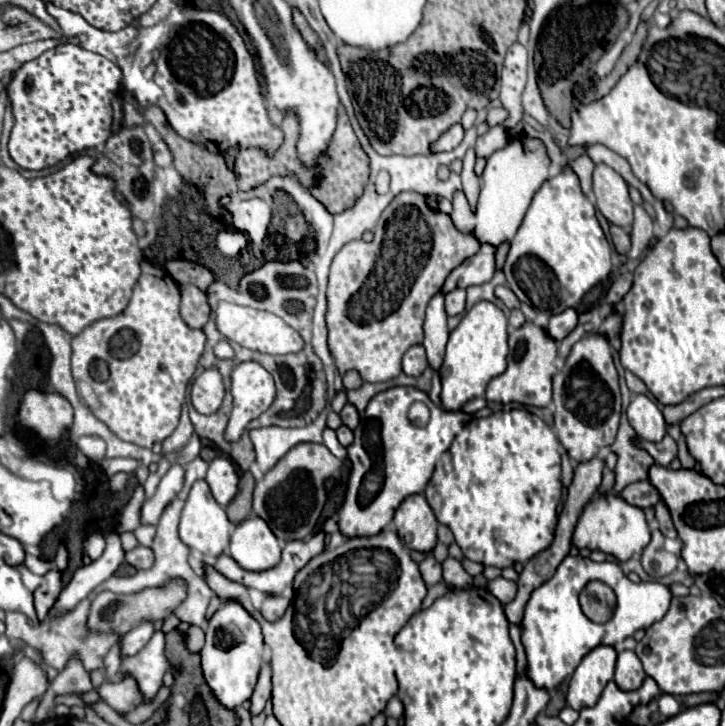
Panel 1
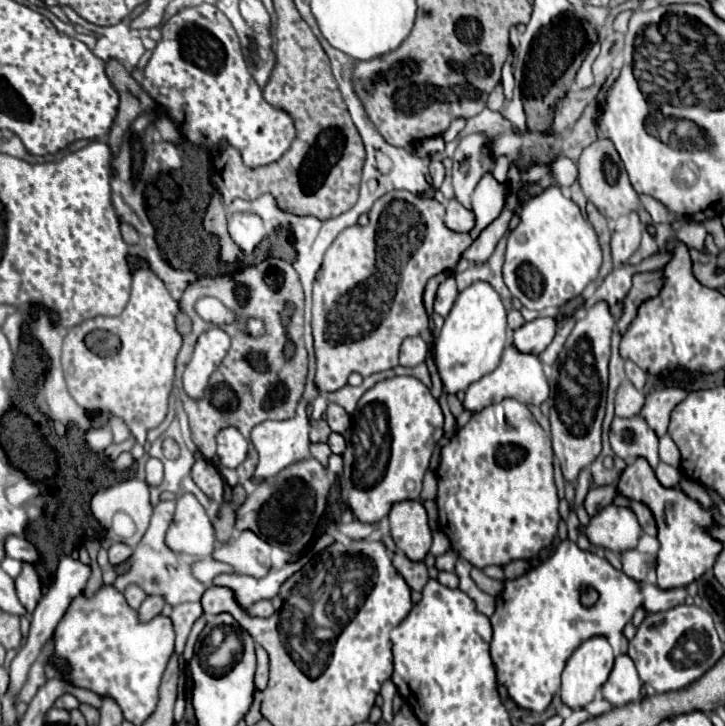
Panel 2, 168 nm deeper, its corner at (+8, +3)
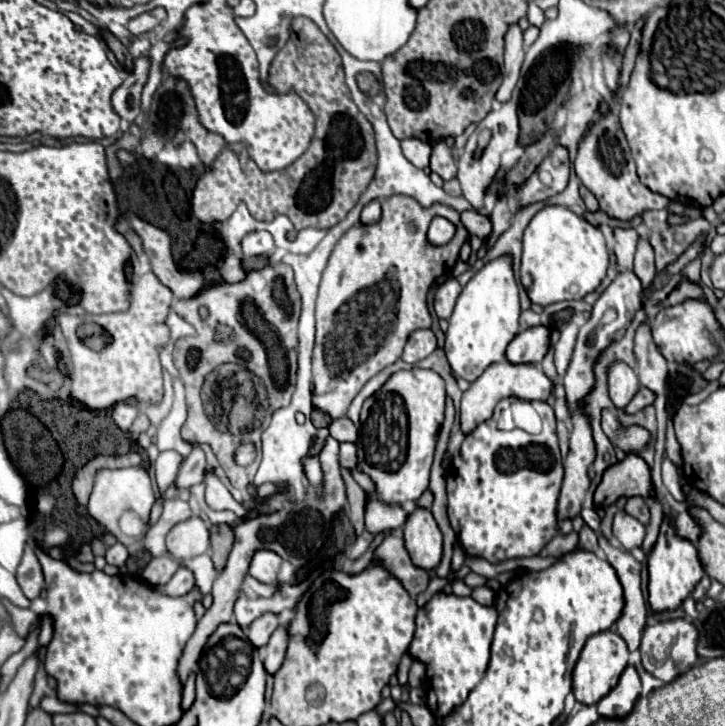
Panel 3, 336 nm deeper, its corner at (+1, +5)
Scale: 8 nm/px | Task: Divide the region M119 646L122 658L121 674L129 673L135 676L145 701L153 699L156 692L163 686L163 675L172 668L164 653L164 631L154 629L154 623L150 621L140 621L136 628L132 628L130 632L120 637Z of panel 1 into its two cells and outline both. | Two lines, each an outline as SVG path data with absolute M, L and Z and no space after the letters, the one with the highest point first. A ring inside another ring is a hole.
M140 621L136 628L132 628L130 632L120 637L120 656L125 658L135 656L139 651L145 648L145 645L151 640L156 629L154 623L150 621Z
M156 630L143 650L135 656L122 658L121 674L129 673L135 676L145 701L156 696L156 692L163 686L163 675L172 668L165 657L164 647L164 631Z

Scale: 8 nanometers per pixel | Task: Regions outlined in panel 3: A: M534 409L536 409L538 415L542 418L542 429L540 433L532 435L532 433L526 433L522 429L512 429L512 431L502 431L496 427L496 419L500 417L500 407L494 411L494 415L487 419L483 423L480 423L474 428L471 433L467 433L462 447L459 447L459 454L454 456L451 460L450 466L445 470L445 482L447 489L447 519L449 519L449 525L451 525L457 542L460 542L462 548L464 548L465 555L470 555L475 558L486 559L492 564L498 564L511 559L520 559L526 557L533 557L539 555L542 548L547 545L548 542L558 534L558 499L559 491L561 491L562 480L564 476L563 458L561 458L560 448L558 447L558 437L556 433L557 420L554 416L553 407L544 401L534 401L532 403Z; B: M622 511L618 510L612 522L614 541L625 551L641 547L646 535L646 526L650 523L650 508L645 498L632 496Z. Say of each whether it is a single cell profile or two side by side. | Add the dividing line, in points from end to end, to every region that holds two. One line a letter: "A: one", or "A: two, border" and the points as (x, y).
A: one
B: two, border (622, 510), (631, 514), (645, 526)

